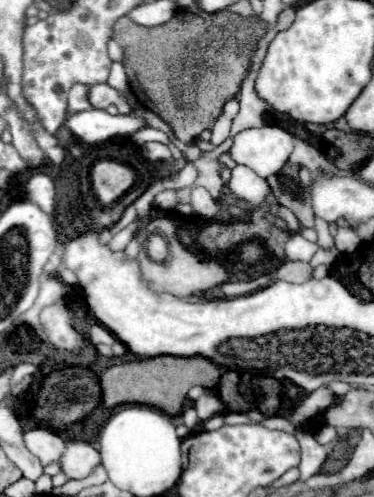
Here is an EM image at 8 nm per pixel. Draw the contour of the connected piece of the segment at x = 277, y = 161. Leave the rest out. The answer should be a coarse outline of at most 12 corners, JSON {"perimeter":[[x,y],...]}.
{"perimeter":[[278,125],[238,133],[228,153],[266,179],[296,137]]}

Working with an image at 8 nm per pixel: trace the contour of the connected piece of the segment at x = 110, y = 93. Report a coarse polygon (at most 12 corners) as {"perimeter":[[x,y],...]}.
{"perimeter":[[108,83],[90,87],[90,103],[96,109],[116,105],[128,115],[132,107]]}

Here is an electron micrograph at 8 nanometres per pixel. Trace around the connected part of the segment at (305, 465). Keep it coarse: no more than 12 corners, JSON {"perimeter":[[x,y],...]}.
{"perimeter":[[298,431],[302,477],[308,479],[328,459],[328,451],[310,433]]}

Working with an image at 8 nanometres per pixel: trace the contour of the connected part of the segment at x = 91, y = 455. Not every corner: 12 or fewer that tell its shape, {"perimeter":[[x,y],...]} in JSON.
{"perimeter":[[68,439],[62,471],[82,479],[100,465],[84,439]]}

